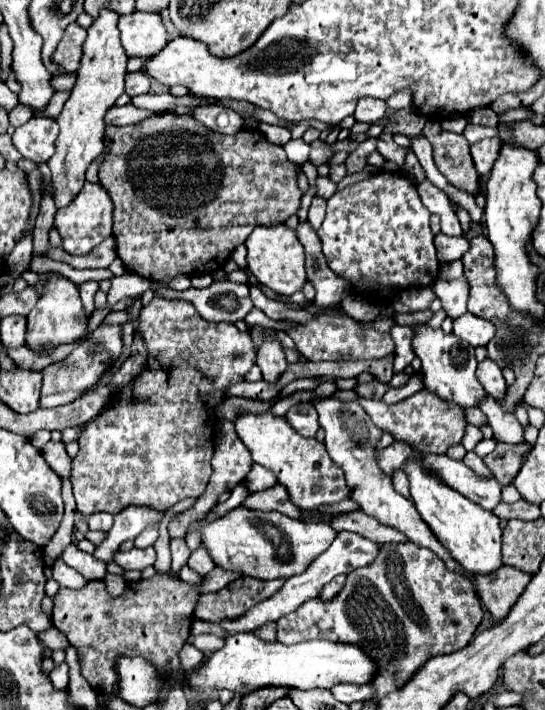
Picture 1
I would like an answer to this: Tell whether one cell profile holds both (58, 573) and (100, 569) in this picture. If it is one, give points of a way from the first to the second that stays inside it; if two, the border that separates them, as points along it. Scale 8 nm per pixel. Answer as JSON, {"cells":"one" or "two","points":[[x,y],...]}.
{"cells":"two","points":[[60,557],[65,564],[75,568],[88,581]]}

